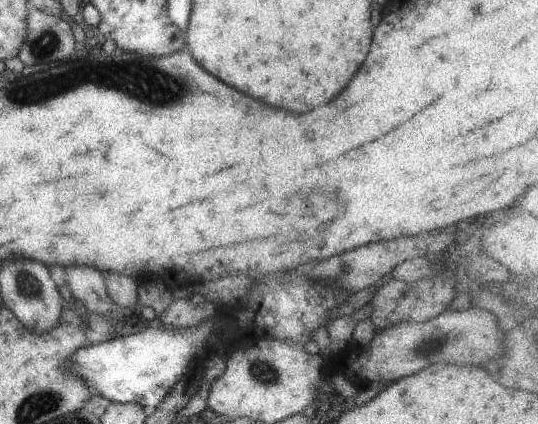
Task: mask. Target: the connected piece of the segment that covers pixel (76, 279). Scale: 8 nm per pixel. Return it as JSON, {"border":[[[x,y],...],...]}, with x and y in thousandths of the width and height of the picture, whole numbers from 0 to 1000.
{"border":[[[162,625],[121,630],[121,667],[136,703],[154,715],[154,724],[173,741],[201,741],[214,715],[199,696],[195,667],[180,634]]]}

